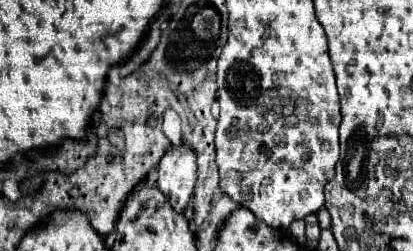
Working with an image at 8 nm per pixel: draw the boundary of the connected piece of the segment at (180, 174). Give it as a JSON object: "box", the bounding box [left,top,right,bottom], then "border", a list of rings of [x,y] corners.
{"box":[156,147,196,213],"border":[[[172,147],[164,153],[158,165],[156,187],[168,197],[172,209],[182,213],[192,197],[196,183],[196,155],[190,147]]]}

